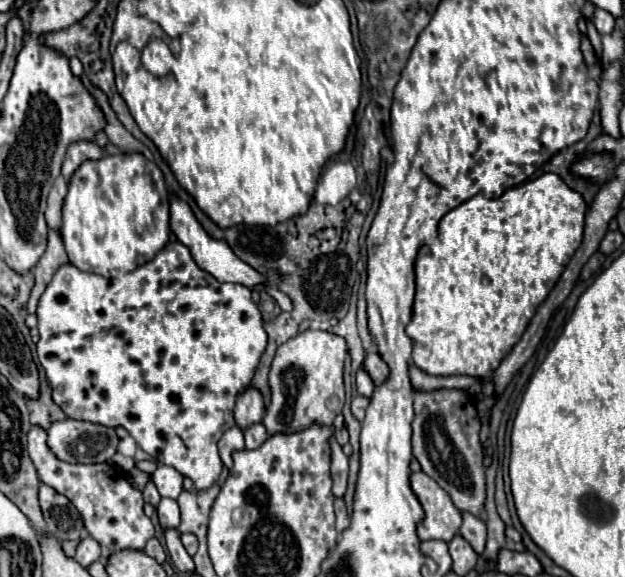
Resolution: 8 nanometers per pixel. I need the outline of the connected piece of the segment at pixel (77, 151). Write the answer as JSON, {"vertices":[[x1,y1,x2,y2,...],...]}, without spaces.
{"vertices":[[79,140,79,142,73,142,69,148,67,148,67,154,65,154,65,160,63,160,63,176,69,180,71,174,79,168,81,162,93,158,101,158,103,156,103,150,91,142,91,140]]}

